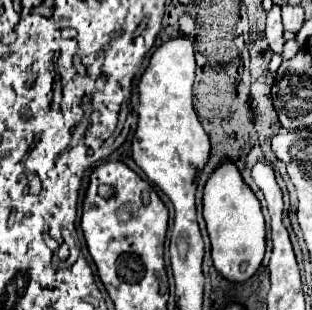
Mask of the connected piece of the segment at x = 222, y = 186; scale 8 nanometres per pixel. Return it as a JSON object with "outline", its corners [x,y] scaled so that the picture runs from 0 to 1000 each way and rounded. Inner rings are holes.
{"outline":[[[721,513],[670,565],[651,610],[651,706],[676,771],[676,829],[696,874],[734,906],[798,900],[849,823],[849,706],[837,655],[779,584],[747,513]]]}

